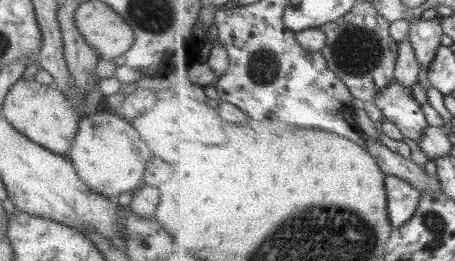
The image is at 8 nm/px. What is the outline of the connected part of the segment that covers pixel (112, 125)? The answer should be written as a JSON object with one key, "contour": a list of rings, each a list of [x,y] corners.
{"contour":[[[97,110],[92,115],[81,116],[74,141],[67,152],[77,176],[88,189],[105,195],[117,203],[122,192],[135,190],[141,182],[143,171],[151,157],[146,142],[132,124],[121,118],[116,111]]]}

